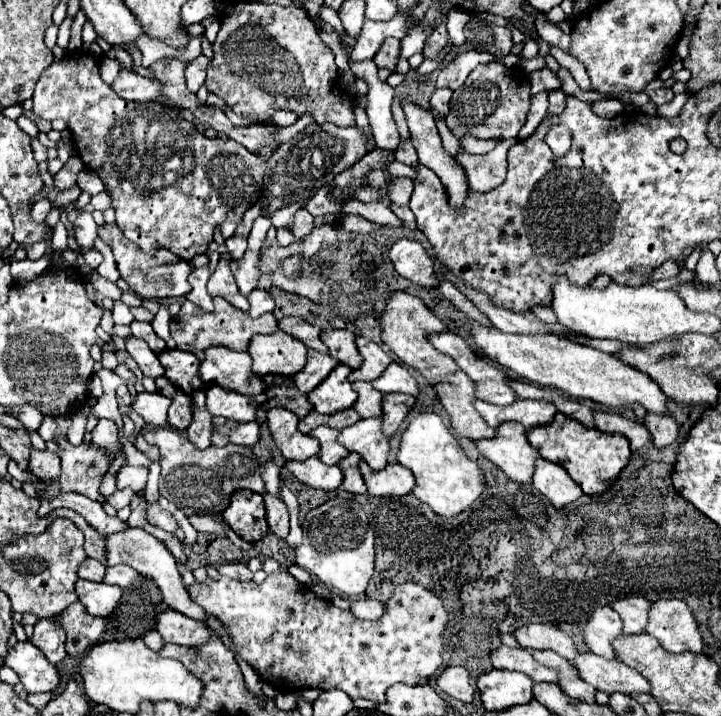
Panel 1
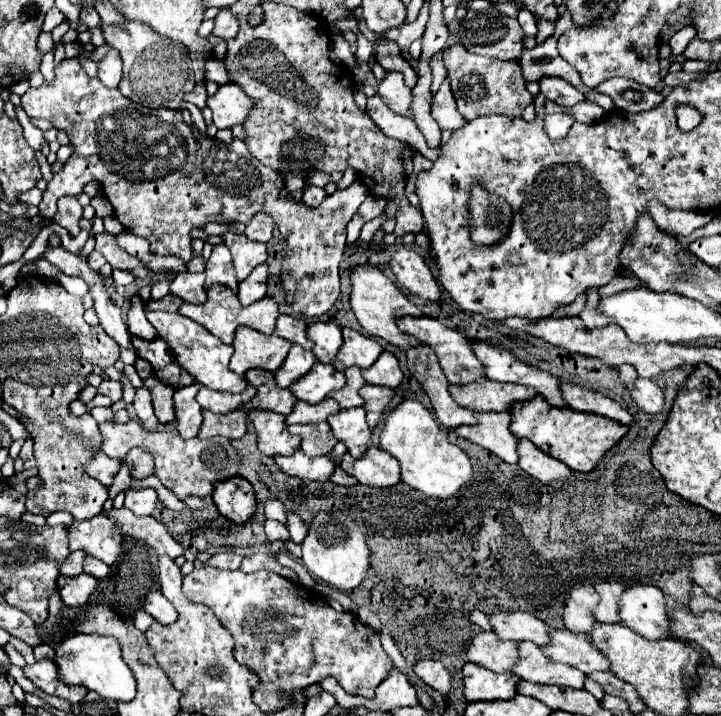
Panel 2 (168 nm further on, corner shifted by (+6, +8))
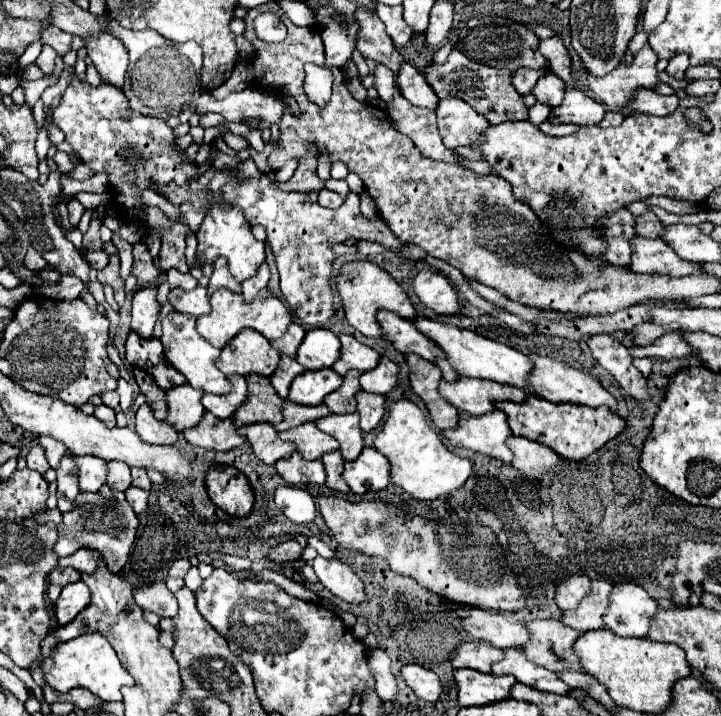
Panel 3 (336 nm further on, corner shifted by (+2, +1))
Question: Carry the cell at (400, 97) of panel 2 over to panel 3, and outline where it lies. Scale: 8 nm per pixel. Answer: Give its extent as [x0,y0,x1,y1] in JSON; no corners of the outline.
[374,65,396,103]

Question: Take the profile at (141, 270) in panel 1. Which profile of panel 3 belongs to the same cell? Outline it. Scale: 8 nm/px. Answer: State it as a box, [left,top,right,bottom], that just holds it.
[84,251,110,269]

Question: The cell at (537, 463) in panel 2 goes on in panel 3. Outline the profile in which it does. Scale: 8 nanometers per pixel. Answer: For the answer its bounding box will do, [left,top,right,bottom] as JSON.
[508,435,560,479]

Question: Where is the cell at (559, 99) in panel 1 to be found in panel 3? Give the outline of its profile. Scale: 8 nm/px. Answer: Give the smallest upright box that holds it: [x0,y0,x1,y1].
[532,73,566,109]

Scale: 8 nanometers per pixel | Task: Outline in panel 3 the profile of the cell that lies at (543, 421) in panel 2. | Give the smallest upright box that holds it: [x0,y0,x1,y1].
[496,395,626,461]

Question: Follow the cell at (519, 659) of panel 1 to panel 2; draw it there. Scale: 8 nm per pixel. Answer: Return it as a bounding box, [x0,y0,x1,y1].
[466,632,518,672]

